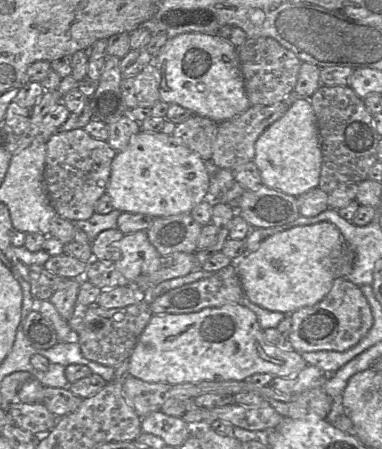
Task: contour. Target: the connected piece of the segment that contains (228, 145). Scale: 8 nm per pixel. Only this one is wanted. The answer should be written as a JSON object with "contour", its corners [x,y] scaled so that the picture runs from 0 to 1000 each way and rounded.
{"contour":[[[741,227],[712,234],[654,234],[641,249],[597,269],[573,274],[552,359],[565,370],[605,381],[620,370],[662,359],[673,310],[694,287],[733,265],[754,241],[757,236]]]}

